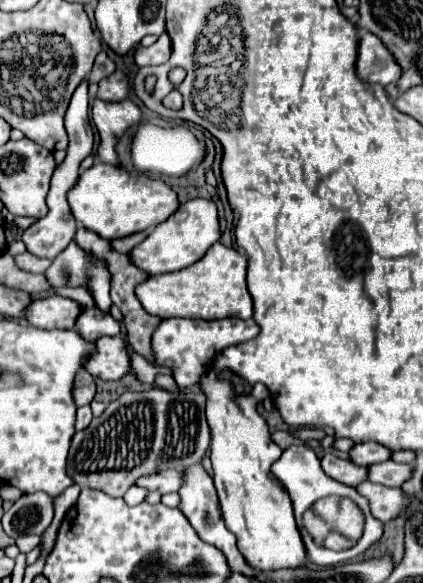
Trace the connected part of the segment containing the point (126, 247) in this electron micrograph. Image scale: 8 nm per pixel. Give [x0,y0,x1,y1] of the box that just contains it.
[112,232,148,252]

